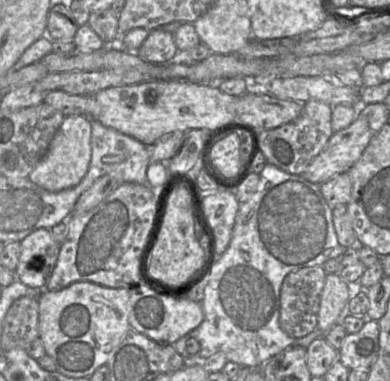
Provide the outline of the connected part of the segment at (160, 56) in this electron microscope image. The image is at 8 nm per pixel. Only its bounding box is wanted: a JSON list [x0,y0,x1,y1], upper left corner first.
[136,28,179,64]

